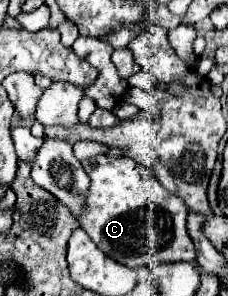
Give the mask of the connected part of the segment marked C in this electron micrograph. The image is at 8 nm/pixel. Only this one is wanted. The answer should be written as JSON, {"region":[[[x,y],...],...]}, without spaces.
{"region":[[[108,155],[84,159],[82,167],[90,177],[90,191],[80,227],[108,257],[134,269],[164,261],[196,259],[196,249],[186,229],[188,209],[176,195],[158,183],[148,167],[132,159],[114,159]]]}

